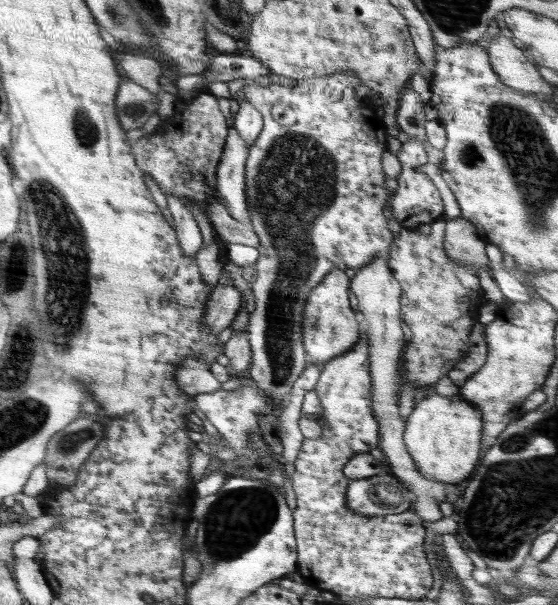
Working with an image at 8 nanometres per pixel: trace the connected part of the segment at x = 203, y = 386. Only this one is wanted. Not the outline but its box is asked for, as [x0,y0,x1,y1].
[174,358,220,395]

